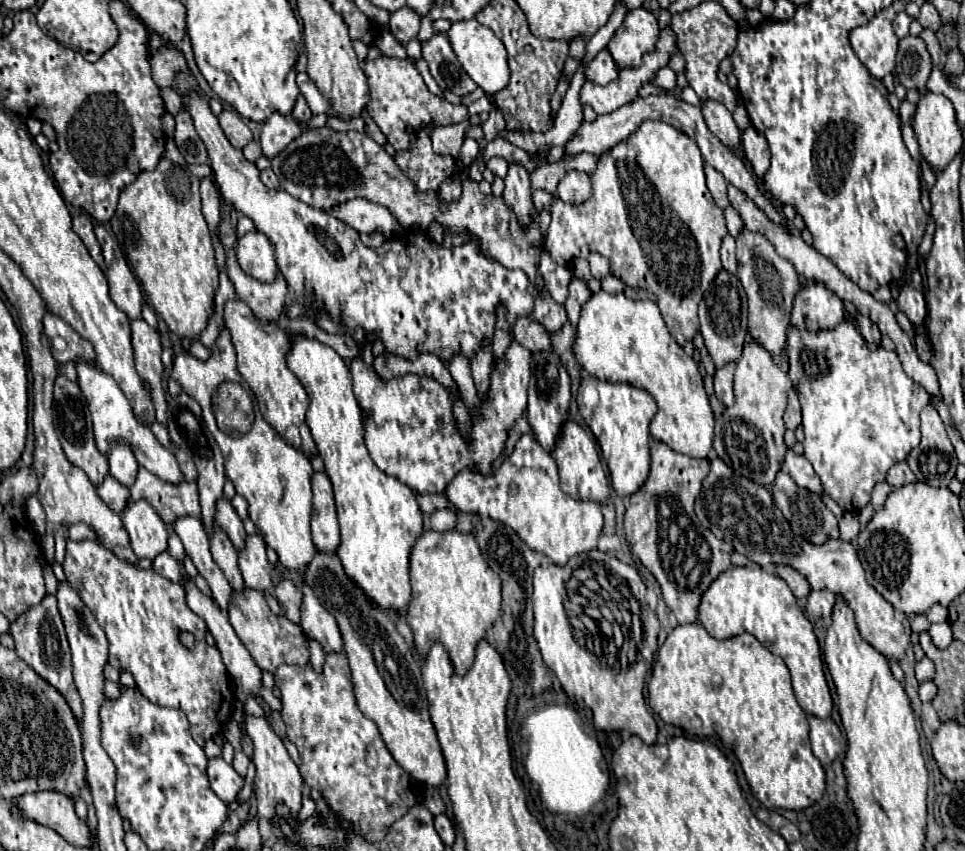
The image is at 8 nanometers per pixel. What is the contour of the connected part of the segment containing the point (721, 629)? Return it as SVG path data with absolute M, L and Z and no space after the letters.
M735 566L723 572L703 594L699 604L699 622L717 638L733 638L743 632L753 634L767 650L787 664L799 706L817 718L829 718L833 698L825 680L821 650L813 636L813 626L797 606L797 598L783 578L765 572L761 566Z

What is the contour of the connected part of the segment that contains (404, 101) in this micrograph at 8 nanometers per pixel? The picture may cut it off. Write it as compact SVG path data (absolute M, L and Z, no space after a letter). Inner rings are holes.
M379 56L377 60L365 62L363 70L365 70L367 82L369 82L369 94L371 94L367 112L375 120L375 124L381 128L381 132L387 136L389 144L395 150L409 148L411 134L417 128L425 126L427 122L435 122L435 126L447 126L447 124L463 122L469 116L465 106L451 104L451 102L441 100L435 94L431 94L423 82L423 76L419 74L419 70L407 60ZM407 126L409 126L409 130L405 130Z

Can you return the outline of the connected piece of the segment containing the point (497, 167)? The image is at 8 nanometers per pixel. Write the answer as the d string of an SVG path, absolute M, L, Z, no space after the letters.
M491 158L491 160L487 162L487 168L489 168L495 176L505 178L505 176L507 176L507 168L509 168L509 164L507 164L503 158Z

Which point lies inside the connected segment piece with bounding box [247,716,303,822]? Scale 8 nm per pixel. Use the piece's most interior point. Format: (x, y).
(278, 780)

